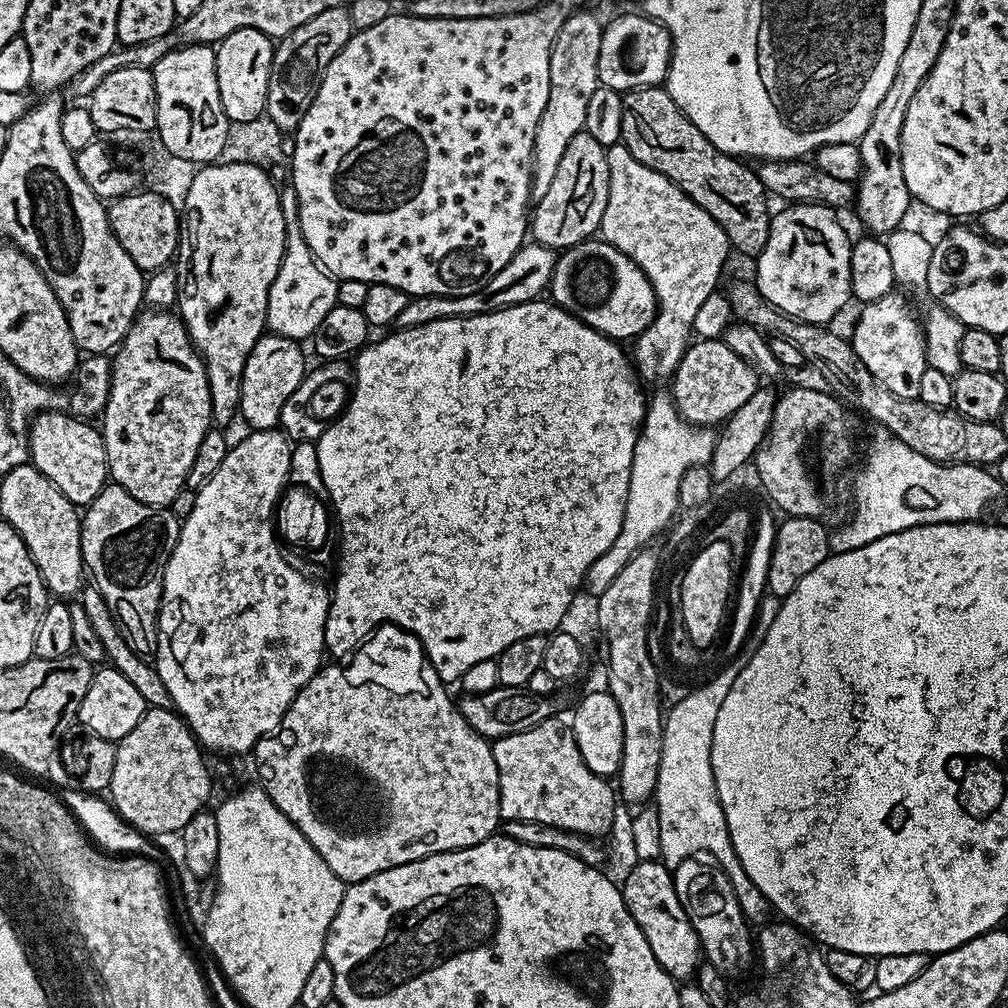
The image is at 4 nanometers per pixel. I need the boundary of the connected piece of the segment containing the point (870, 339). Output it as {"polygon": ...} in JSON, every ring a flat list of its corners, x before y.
{"polygon":[[900,290,887,292,882,298,863,305,859,309,860,317,856,320,856,329,850,335,852,349,862,358,862,366,898,398,918,400,922,374,927,370,926,346,921,325,912,317,908,309,908,300]]}

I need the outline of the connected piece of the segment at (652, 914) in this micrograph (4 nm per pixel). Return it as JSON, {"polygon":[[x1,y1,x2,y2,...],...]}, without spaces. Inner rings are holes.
{"polygon":[[642,860,624,881,622,891,634,922,638,922,642,934,646,934,646,942,650,942,650,950,654,950,654,958,658,958,658,966,662,966,673,980,684,982,695,977,702,963,702,953,698,934,686,918,682,902,678,902,672,878,667,864,660,860]]}

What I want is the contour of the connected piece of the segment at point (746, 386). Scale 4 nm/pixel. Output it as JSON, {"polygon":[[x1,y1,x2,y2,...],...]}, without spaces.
{"polygon":[[700,338,689,343,676,373,670,378,671,384,672,401,684,420,701,426,720,426,734,415,738,406,748,401,750,394,756,392,758,373,742,358,738,358,738,354,734,354,723,339]]}

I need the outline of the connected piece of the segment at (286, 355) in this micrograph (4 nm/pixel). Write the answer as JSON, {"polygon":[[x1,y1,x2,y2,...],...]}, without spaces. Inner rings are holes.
{"polygon":[[265,334,250,350,250,358,246,358,246,370,242,374,242,394,240,395,239,415,249,425,249,429,276,428,280,423,280,411,286,400,298,390,304,381,304,352,299,343,285,336]]}

